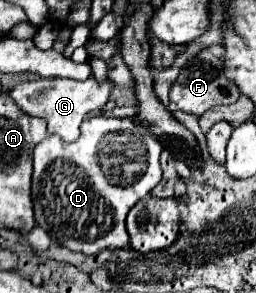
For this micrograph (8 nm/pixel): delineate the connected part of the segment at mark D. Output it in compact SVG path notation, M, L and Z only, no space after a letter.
M90 116L80 126L80 138L76 142L62 142L62 138L48 136L34 148L34 174L32 174L32 204L36 224L42 226L60 246L66 246L84 254L98 254L106 248L128 246L126 214L142 200L162 178L160 168L162 144L146 130L132 122L132 118L104 118Z

